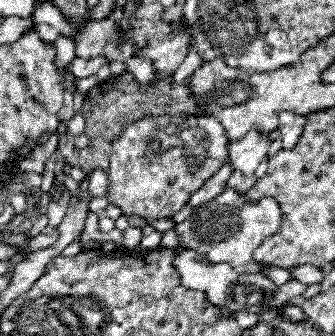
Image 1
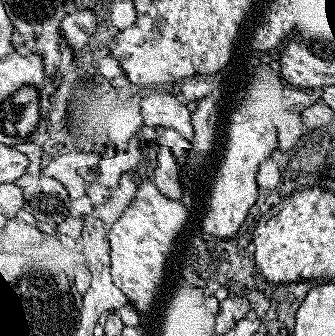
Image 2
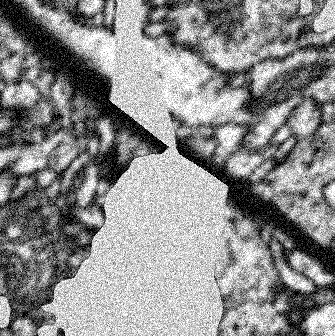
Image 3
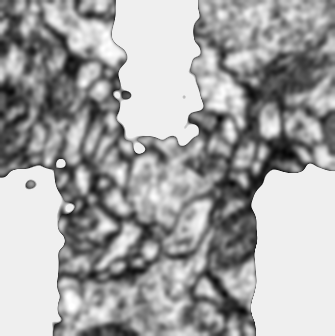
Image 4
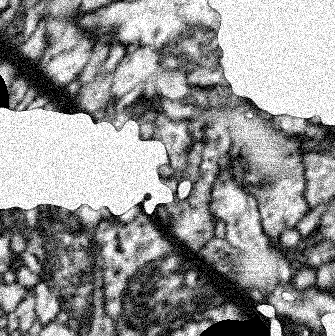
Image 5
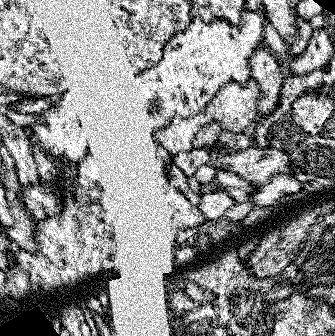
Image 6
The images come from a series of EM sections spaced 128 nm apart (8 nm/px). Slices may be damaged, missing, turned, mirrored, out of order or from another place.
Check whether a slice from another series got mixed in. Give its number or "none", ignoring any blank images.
2

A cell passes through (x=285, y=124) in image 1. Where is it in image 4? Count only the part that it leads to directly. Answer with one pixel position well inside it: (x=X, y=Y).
(x=270, y=123)

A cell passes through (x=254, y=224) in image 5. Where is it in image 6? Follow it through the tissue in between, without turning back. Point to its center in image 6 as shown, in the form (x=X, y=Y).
(x=324, y=159)

